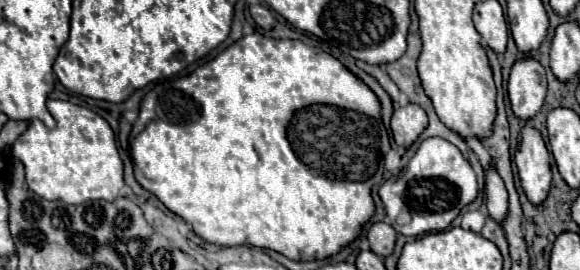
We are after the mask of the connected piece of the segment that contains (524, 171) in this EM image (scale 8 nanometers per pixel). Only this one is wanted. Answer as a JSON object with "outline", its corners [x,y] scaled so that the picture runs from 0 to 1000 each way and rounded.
{"outline":[[[905,467],[898,481],[898,533],[888,563],[888,607],[909,741],[922,763],[936,756],[950,681],[950,615],[943,541],[919,467]]]}

